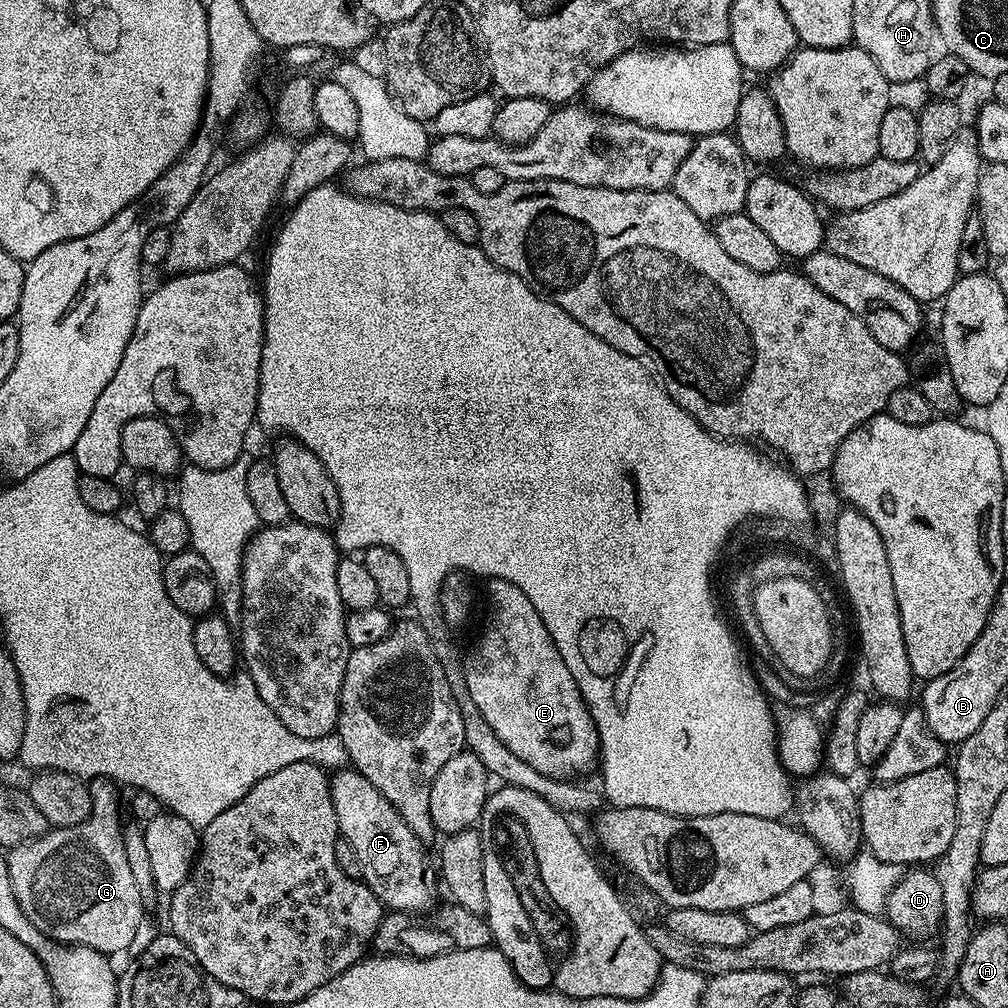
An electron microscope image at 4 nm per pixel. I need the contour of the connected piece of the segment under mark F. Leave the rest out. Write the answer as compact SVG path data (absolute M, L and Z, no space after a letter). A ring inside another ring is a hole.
M351 766L339 769L331 777L330 794L340 835L354 846L354 854L358 854L358 862L364 871L362 879L379 898L381 905L394 912L427 913L433 904L425 841L419 840L414 830L410 830L402 814L394 810L378 786Z

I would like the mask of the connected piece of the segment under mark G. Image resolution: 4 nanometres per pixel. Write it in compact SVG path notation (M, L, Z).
M107 778L91 781L90 787L92 789L92 813L88 815L87 820L83 820L82 823L75 824L69 828L53 827L36 840L31 840L11 849L7 853L6 859L8 861L10 882L14 886L14 898L18 898L18 906L22 906L22 914L26 914L26 918L30 918L30 922L34 922L34 926L38 926L38 930L42 930L42 934L46 934L51 940L57 940L59 944L77 944L78 946L93 948L105 954L113 954L112 952L126 951L135 942L136 935L140 932L140 923L144 920L146 901L143 900L138 892L138 887L136 887L134 877L130 872L130 865L126 860L126 847L123 845L124 824L122 819L120 820L121 789L116 781Z

